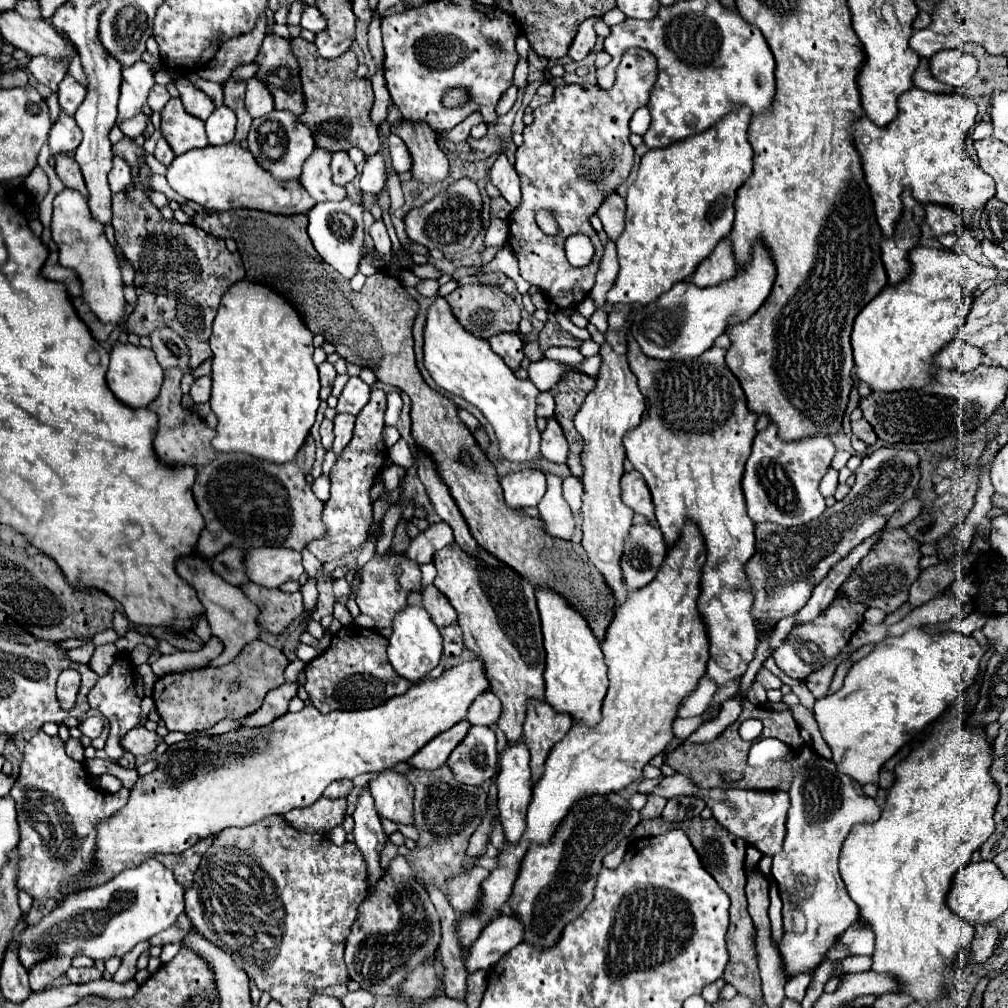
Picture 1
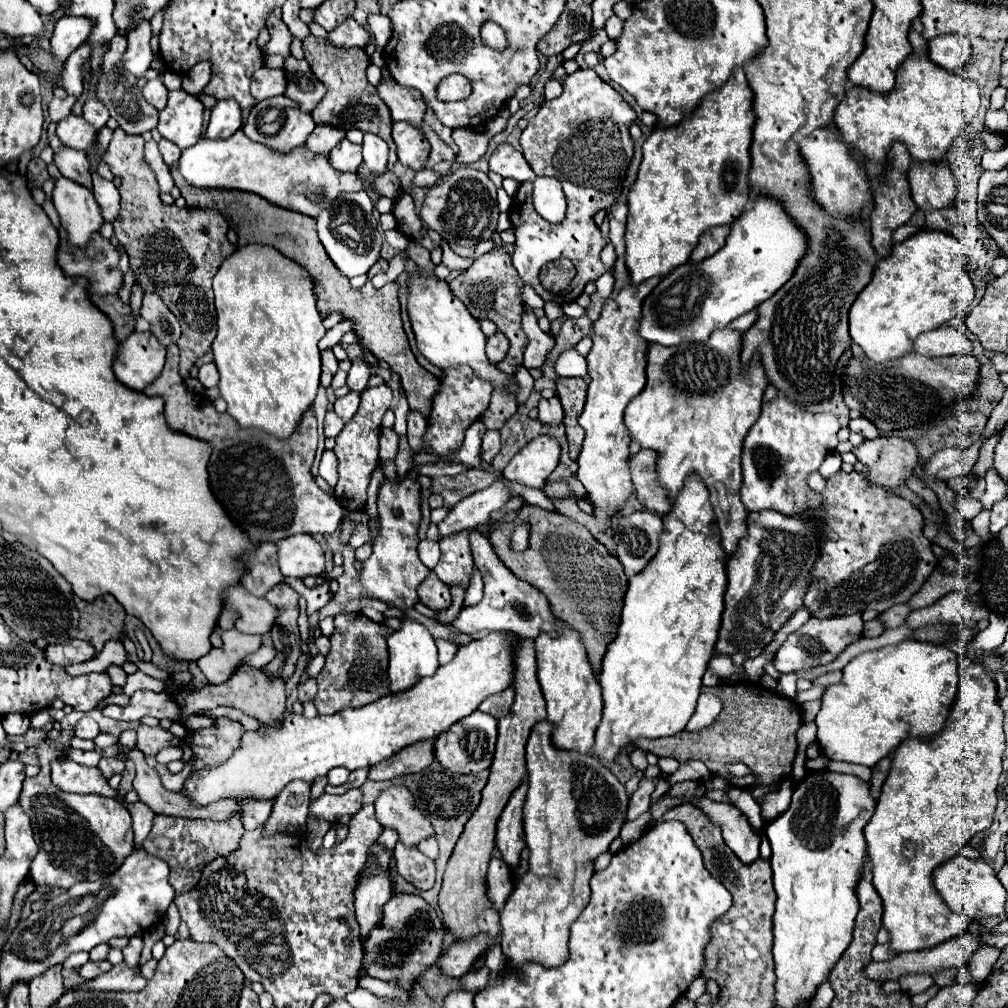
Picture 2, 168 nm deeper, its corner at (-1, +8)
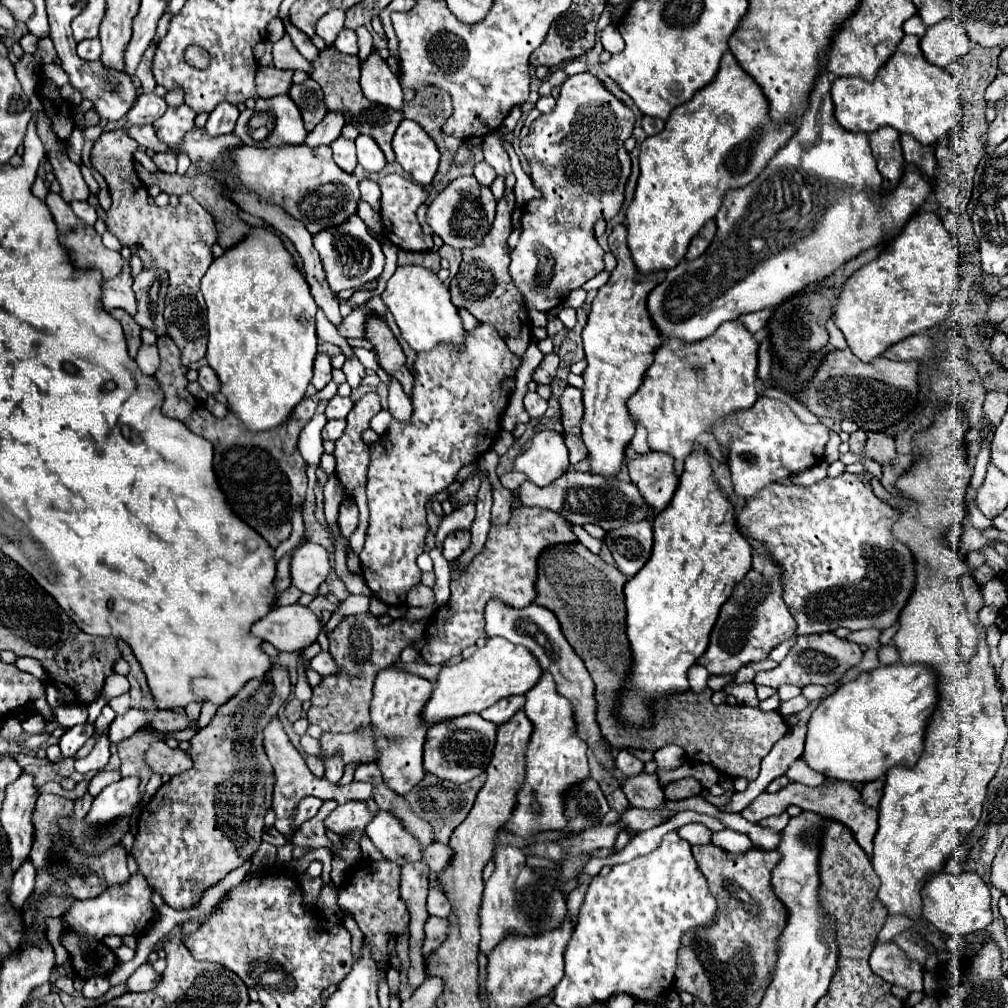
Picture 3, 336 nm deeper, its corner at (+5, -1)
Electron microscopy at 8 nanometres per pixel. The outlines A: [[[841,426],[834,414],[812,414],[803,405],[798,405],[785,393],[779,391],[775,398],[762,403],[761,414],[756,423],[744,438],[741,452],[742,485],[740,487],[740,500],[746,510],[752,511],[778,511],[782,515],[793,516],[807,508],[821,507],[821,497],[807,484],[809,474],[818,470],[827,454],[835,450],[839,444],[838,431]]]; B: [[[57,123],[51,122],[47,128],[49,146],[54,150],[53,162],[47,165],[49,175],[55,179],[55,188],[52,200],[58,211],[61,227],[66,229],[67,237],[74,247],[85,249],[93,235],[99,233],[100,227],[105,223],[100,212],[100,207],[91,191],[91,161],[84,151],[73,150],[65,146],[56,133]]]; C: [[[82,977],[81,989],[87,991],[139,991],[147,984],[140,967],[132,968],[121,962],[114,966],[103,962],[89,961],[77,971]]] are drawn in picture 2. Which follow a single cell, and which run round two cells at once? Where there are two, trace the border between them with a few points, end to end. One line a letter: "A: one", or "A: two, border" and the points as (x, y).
A: one
B: two, border (53, 161), (56, 168), (64, 176), (90, 189)
C: two, border (112, 967), (92, 979), (83, 981)

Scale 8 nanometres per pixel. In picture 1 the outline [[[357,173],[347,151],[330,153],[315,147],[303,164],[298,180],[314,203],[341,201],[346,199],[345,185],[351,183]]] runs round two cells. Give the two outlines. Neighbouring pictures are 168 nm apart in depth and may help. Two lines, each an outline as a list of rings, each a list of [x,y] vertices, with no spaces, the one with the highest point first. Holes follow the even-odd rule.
[[[316,148],[303,164],[299,182],[314,203],[341,201],[346,199],[346,189],[335,184],[330,170],[332,153]]]
[[[347,151],[332,153],[330,170],[335,184],[345,187],[352,182],[356,174],[356,164],[349,159]]]

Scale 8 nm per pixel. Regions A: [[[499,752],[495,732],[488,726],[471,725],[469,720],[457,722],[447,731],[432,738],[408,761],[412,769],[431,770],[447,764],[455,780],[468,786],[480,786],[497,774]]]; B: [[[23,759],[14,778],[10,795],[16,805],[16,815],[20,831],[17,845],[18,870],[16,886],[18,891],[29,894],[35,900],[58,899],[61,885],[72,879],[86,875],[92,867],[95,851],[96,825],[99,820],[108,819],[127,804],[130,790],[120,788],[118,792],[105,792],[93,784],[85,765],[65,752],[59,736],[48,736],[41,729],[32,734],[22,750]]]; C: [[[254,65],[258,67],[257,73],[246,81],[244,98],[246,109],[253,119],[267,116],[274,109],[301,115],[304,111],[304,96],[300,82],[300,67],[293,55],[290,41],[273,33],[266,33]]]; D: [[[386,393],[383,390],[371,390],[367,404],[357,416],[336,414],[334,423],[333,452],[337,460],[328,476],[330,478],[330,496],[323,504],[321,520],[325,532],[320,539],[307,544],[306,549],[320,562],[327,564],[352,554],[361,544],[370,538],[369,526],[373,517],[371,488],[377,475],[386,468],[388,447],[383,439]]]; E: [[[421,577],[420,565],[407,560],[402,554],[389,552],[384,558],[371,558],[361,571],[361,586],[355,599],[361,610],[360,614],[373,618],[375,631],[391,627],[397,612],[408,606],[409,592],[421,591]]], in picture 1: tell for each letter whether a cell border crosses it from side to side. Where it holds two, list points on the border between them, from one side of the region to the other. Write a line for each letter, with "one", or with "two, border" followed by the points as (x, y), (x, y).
A: two, border (472, 725), (467, 734), (450, 752), (446, 763)
B: one
C: two, border (254, 77), (269, 90), (274, 108)
D: two, border (356, 417), (352, 435), (338, 455)
E: one

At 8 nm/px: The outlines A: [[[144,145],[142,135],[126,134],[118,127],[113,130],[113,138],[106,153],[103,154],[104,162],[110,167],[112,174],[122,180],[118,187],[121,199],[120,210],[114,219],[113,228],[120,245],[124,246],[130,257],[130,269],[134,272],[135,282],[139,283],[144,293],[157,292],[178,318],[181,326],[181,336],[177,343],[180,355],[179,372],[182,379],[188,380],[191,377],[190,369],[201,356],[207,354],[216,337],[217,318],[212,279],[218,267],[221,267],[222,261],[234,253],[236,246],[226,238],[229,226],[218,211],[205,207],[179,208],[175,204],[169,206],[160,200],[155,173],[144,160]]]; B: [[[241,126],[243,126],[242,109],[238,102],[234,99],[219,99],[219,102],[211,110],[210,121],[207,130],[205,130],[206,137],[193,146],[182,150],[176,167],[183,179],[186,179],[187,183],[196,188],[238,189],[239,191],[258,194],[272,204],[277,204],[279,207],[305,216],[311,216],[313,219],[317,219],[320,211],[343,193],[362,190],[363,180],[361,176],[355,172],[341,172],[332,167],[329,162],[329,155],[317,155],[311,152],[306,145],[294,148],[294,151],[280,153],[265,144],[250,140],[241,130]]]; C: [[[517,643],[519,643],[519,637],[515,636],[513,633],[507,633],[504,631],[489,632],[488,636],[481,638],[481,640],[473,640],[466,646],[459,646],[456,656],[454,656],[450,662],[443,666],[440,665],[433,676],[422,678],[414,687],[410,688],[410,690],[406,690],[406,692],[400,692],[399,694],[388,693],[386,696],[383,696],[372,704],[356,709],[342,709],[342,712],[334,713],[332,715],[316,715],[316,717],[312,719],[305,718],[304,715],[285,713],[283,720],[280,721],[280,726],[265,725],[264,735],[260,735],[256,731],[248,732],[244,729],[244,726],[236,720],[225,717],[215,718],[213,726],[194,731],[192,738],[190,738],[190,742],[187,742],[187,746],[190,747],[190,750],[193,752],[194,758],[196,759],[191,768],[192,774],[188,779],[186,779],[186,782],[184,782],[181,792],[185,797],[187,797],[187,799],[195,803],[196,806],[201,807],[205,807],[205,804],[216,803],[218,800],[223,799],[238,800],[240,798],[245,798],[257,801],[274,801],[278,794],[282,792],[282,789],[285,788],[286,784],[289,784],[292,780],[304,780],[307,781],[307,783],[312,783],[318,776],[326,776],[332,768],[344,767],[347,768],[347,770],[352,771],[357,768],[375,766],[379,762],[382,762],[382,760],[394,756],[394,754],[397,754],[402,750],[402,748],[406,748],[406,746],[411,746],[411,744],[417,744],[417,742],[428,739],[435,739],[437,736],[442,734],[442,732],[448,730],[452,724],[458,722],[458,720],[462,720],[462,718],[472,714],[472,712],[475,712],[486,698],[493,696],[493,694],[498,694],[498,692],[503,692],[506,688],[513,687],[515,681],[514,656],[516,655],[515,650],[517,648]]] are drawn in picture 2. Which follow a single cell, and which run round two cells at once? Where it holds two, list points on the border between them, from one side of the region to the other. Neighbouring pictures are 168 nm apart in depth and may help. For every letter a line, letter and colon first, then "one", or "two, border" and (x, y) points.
A: one
B: two, border (240, 129), (223, 139), (206, 137)
C: two, border (246, 730), (238, 748), (225, 761), (199, 768), (192, 774)

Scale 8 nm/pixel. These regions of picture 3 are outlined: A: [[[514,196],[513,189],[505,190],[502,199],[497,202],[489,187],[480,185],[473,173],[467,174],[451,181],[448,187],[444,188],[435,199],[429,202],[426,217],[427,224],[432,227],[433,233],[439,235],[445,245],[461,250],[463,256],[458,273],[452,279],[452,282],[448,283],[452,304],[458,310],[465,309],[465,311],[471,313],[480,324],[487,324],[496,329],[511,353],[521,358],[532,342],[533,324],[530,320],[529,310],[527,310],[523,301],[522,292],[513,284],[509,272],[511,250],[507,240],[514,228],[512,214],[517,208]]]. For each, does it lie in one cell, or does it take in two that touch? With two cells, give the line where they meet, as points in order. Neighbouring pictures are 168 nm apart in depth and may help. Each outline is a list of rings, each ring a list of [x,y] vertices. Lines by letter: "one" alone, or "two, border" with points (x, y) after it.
A: two, border (497, 202), (494, 218), (487, 235), (476, 247), (461, 250)

